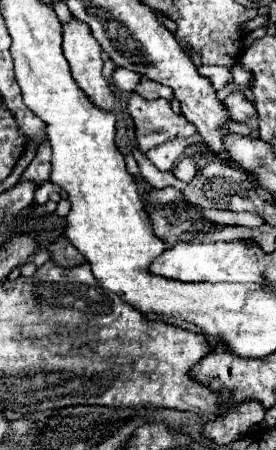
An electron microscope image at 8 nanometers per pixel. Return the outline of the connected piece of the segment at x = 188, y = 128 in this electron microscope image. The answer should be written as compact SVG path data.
M132 92L128 100L128 114L134 122L138 150L146 154L154 146L170 138L186 138L196 134L196 126L182 114L174 114L170 102L164 98L146 100Z

